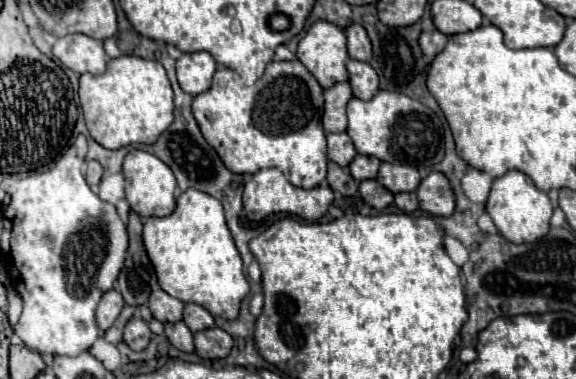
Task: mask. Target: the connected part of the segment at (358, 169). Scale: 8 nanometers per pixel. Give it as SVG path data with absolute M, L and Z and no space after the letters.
M356 155L352 159L352 163L348 165L350 175L356 181L364 181L364 179L376 179L378 175L378 167L380 167L380 159L376 157L368 157L368 155Z

